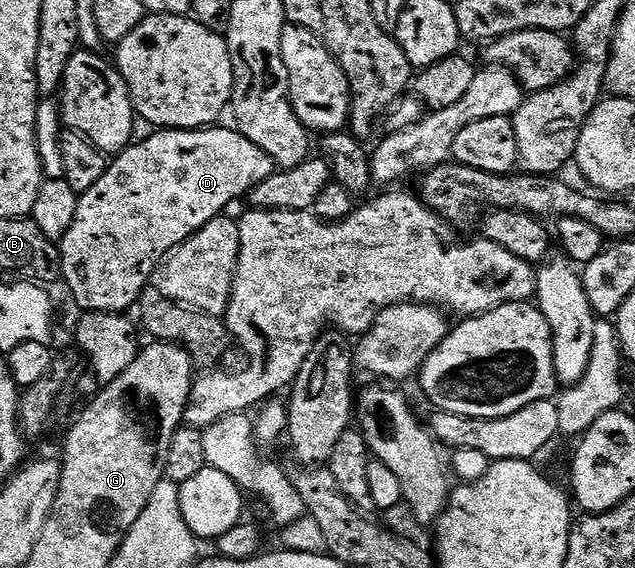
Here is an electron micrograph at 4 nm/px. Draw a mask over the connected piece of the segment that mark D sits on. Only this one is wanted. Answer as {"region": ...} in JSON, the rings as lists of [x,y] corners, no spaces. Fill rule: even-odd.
{"region":[[[206,127],[204,129],[157,129],[150,135],[146,141],[138,140],[136,143],[130,144],[128,149],[124,149],[122,153],[116,154],[110,160],[109,170],[103,175],[103,179],[99,179],[99,183],[95,183],[95,187],[91,187],[91,191],[80,194],[77,210],[75,211],[75,223],[71,223],[71,231],[67,231],[67,235],[59,242],[61,250],[61,275],[63,285],[69,288],[69,293],[73,296],[75,304],[81,308],[81,311],[90,313],[125,313],[129,308],[136,306],[141,300],[142,291],[150,284],[153,272],[157,270],[157,266],[173,252],[178,249],[182,243],[191,235],[195,235],[206,225],[222,216],[226,212],[225,209],[232,201],[244,198],[259,183],[263,183],[263,179],[267,179],[273,172],[275,166],[272,159],[267,156],[264,151],[255,143],[251,143],[251,139],[247,139],[242,133],[237,132],[236,128],[221,129],[222,127]]]}

